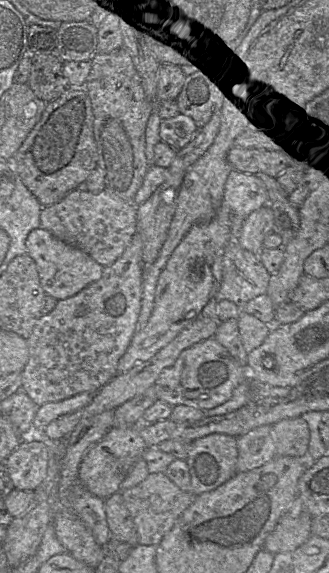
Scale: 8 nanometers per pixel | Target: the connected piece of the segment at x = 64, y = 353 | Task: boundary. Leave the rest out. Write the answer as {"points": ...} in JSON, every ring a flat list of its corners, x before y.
{"points":[[136,233,123,254,114,263,104,267,102,275,97,281,89,284,80,292,69,298,58,300,57,304,50,312,42,315,38,319,30,336,27,338,28,360,21,372,21,390,23,390,37,405,41,406,45,403,61,401,83,392,96,393,102,386,117,375,118,362,125,353,133,335,138,329,138,317,141,309,142,281,142,240,141,237]]}

